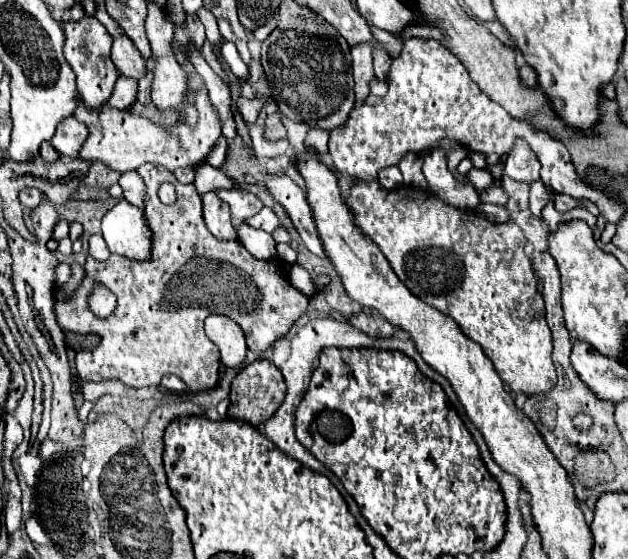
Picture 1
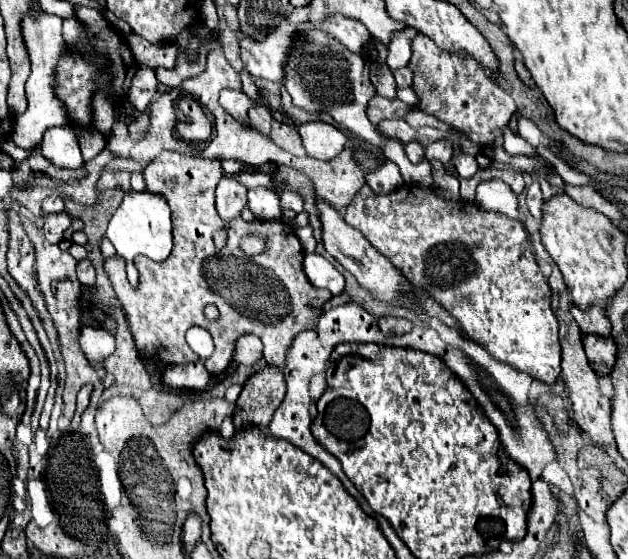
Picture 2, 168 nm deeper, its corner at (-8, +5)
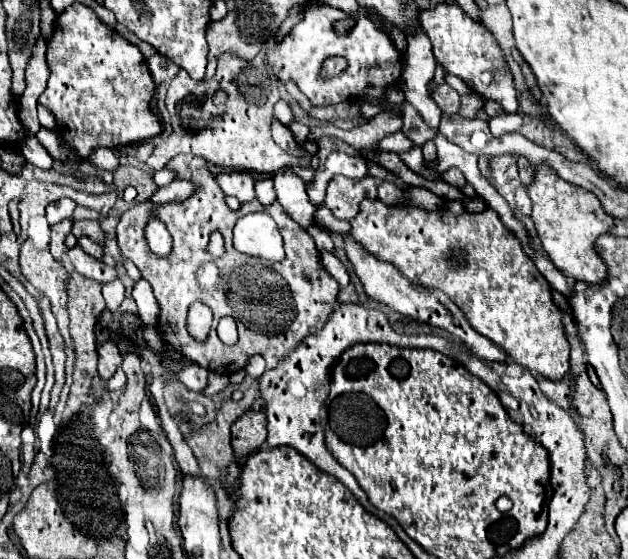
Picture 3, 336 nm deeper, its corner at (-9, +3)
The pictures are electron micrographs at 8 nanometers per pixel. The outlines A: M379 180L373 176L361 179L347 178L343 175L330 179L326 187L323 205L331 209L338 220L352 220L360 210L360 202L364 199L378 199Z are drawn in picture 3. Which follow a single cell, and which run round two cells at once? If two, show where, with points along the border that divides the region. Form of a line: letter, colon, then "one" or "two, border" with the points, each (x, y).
A: one

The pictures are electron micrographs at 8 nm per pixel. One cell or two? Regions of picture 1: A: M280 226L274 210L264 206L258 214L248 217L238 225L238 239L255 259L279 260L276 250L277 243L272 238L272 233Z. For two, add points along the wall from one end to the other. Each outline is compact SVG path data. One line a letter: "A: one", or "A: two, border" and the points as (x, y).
A: two, border (243, 223), (260, 228), (271, 234)

